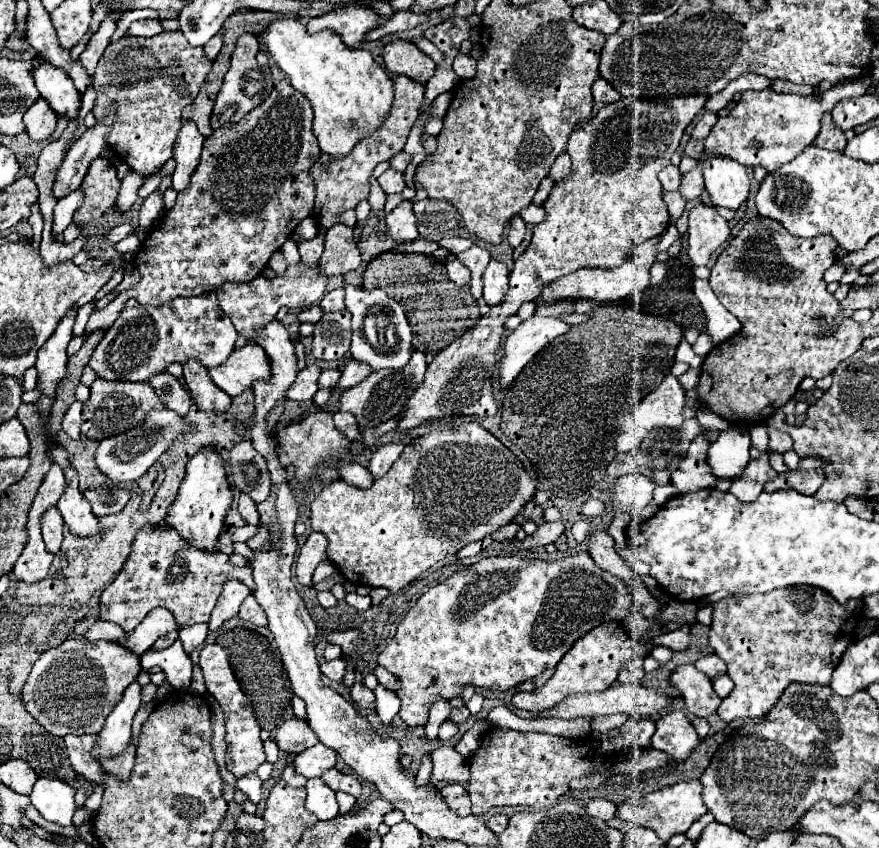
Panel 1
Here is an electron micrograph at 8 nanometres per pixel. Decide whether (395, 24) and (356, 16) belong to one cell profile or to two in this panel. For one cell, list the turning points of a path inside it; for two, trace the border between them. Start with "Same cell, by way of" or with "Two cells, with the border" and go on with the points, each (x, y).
Two cells, with the border (364, 42), (366, 33), (375, 26), (378, 26), (382, 19)

